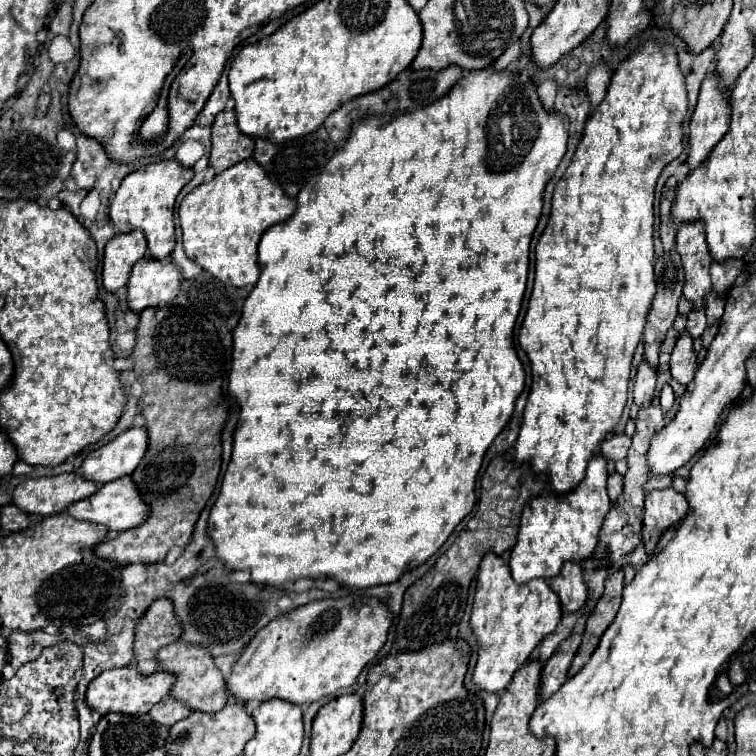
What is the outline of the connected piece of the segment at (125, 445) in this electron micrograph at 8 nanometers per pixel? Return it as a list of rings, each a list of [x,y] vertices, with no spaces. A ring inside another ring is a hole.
[[[130,428],[122,432],[118,438],[114,438],[112,442],[108,442],[106,446],[94,450],[82,464],[82,476],[92,478],[92,482],[100,482],[100,484],[128,476],[142,462],[146,450],[148,450],[148,432],[144,428]]]

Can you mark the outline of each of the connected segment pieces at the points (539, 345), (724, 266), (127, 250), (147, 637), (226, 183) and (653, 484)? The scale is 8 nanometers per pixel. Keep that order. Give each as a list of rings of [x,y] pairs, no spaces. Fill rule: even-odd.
[[[654,40],[642,42],[640,48],[636,52],[632,52],[614,72],[612,82],[610,82],[608,92],[606,92],[606,98],[588,116],[584,136],[582,136],[582,140],[574,152],[574,158],[556,184],[556,190],[552,196],[550,220],[548,220],[546,230],[542,232],[542,236],[536,244],[534,290],[532,290],[528,312],[524,316],[524,322],[522,322],[522,328],[518,334],[518,342],[532,362],[532,388],[530,388],[530,396],[528,396],[528,402],[524,408],[522,428],[520,428],[520,436],[516,440],[516,454],[514,454],[516,462],[528,462],[528,464],[532,464],[532,468],[546,470],[552,492],[556,492],[556,494],[564,494],[564,492],[576,488],[584,480],[588,460],[596,454],[600,442],[604,442],[606,434],[614,430],[614,426],[618,424],[618,420],[622,416],[622,410],[626,404],[626,390],[628,390],[628,380],[630,380],[632,356],[634,356],[634,350],[636,350],[640,338],[642,338],[646,314],[648,314],[652,298],[656,294],[654,238],[652,238],[652,234],[654,234],[654,188],[656,188],[656,180],[658,180],[662,168],[668,166],[674,158],[678,158],[684,150],[684,132],[680,128],[682,128],[686,112],[688,112],[688,96],[686,96],[684,74],[678,66],[678,58],[676,58],[676,48],[670,44],[654,42]]]
[[[728,260],[728,262],[712,262],[710,274],[712,274],[712,286],[718,294],[726,294],[728,288],[734,284],[736,276],[742,272],[744,260]]]
[[[132,230],[114,236],[104,250],[102,284],[108,292],[116,292],[128,284],[132,266],[146,256],[146,236],[142,230]]]
[[[170,598],[156,600],[148,614],[138,622],[136,628],[136,642],[134,666],[142,674],[152,674],[158,670],[158,650],[176,642],[182,636],[182,624],[174,614],[174,604]]]
[[[248,158],[240,164],[230,166],[222,174],[216,174],[212,182],[200,184],[180,204],[180,226],[184,232],[184,250],[190,260],[200,264],[206,272],[216,276],[218,280],[232,284],[232,286],[248,286],[256,284],[260,276],[258,266],[258,242],[266,228],[272,224],[278,224],[282,220],[288,220],[296,210],[296,200],[290,198],[276,182],[268,178],[264,168]]]
[[[652,476],[648,482],[646,482],[646,490],[644,492],[652,492],[656,488],[666,488],[672,484],[672,476]]]

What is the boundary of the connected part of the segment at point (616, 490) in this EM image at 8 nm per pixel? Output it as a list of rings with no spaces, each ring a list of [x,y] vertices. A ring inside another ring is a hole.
[[[614,472],[608,476],[608,496],[612,502],[620,496],[620,490],[622,490],[622,476],[618,472]]]

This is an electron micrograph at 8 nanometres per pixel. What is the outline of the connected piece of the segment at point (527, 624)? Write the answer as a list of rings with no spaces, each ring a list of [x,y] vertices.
[[[488,550],[480,564],[474,608],[470,618],[472,630],[480,642],[474,682],[486,692],[504,690],[510,684],[514,672],[528,660],[540,640],[556,628],[560,618],[560,600],[550,590],[546,580],[536,578],[524,586],[516,584],[512,580],[508,564],[498,554]]]

